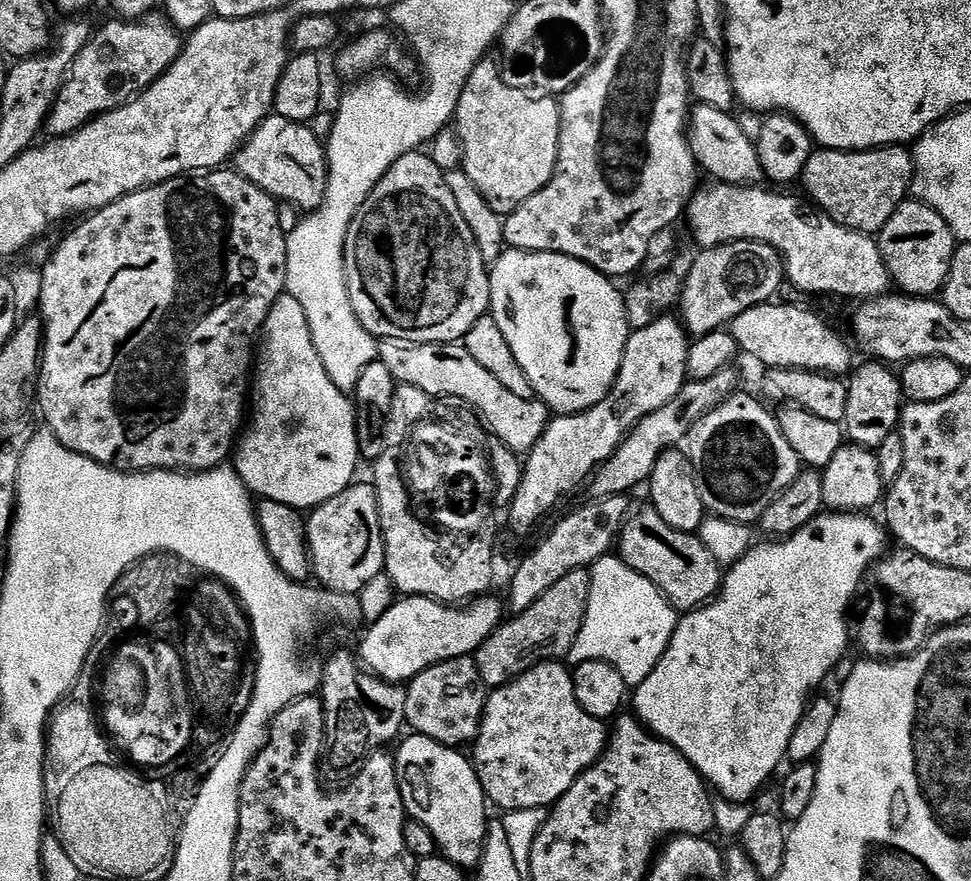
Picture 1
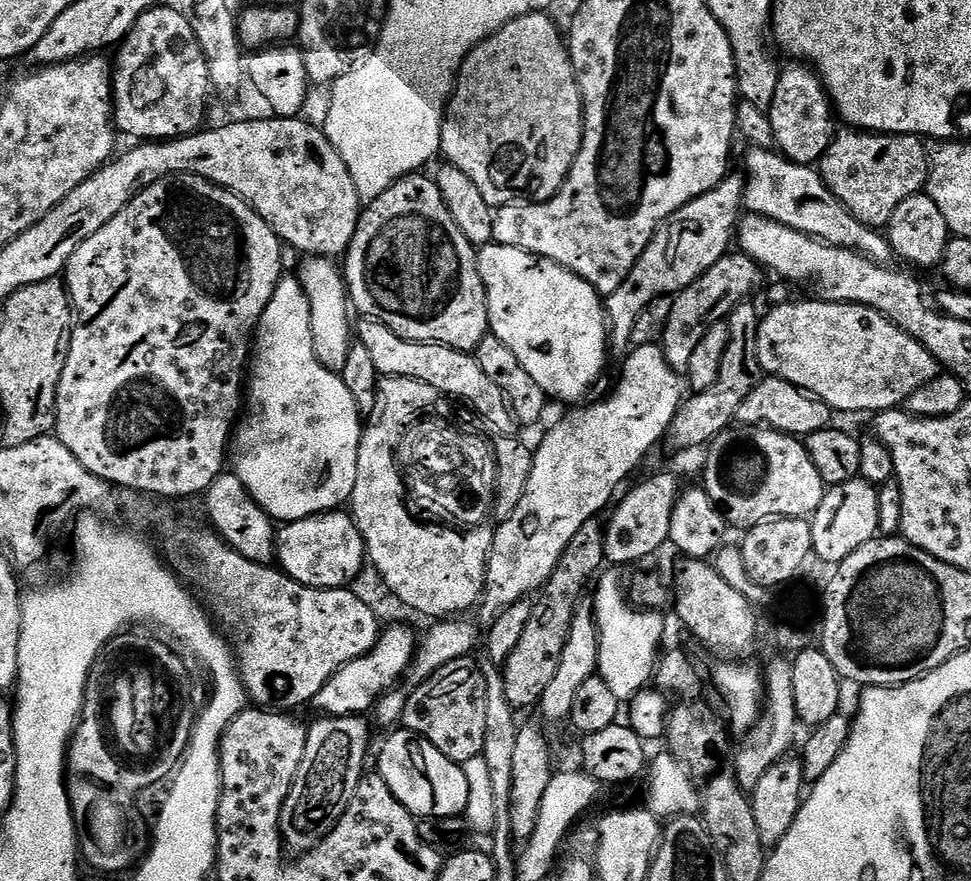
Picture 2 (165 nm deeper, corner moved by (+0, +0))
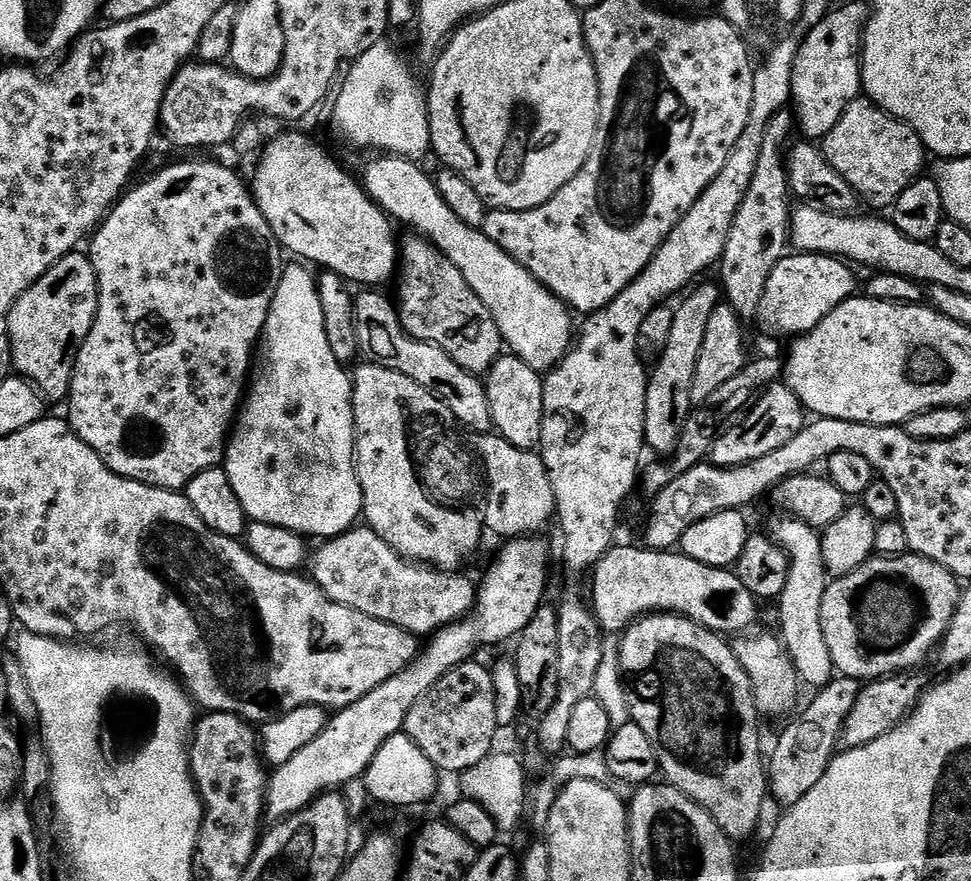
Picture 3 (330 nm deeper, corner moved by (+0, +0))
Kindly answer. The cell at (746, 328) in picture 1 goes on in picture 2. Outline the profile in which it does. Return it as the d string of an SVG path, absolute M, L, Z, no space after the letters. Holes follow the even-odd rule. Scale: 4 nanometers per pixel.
M811 298L812 300L796 300L791 302L777 303L775 306L769 307L760 317L760 325L756 327L758 330L758 362L760 363L761 373L769 376L777 376L786 382L790 382L794 386L803 388L810 395L818 397L822 402L826 402L833 413L840 412L869 412L875 414L878 412L887 412L889 408L900 408L907 401L910 394L914 394L914 390L918 390L933 380L938 374L938 365L935 358L930 354L930 350L926 350L926 346L922 346L922 342L918 342L914 338L910 338L910 334L906 334L898 326L894 326L894 322L890 322L882 314L878 314L878 310L867 308L861 304L833 304L831 300L822 300L819 298Z

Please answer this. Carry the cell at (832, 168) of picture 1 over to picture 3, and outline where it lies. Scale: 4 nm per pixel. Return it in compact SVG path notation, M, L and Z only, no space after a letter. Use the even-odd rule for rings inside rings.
M857 98L849 102L842 118L838 118L838 126L830 130L830 134L822 141L822 151L825 158L846 178L861 201L869 200L876 208L887 209L895 204L896 199L921 175L924 168L924 156L926 149L924 143L920 141L920 135L900 120L895 120L872 100L867 98Z

